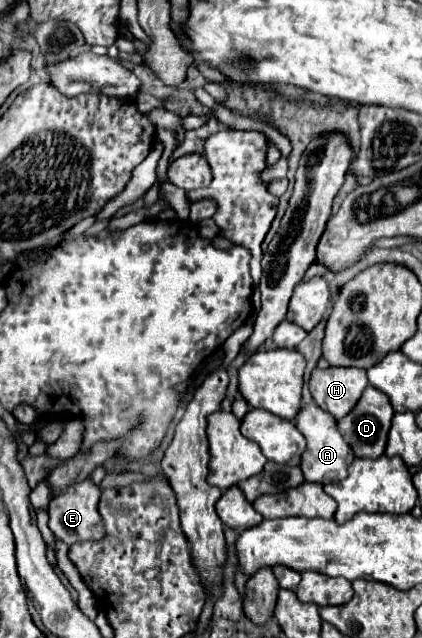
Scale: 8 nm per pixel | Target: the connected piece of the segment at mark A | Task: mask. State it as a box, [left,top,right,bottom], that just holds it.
[295,404,353,484]

